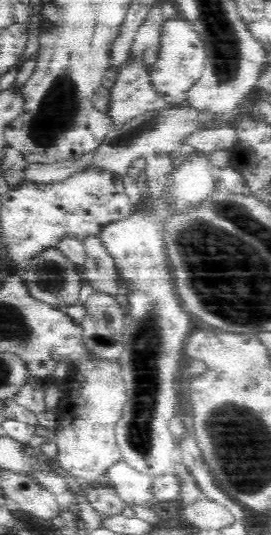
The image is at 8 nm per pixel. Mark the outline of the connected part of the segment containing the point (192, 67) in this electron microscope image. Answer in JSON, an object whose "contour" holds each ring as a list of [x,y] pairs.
{"contour":[[[179,16],[164,21],[159,29],[157,59],[150,65],[150,79],[155,91],[166,103],[182,103],[188,99],[188,91],[201,78],[205,63],[205,48],[199,34],[189,20]]]}

